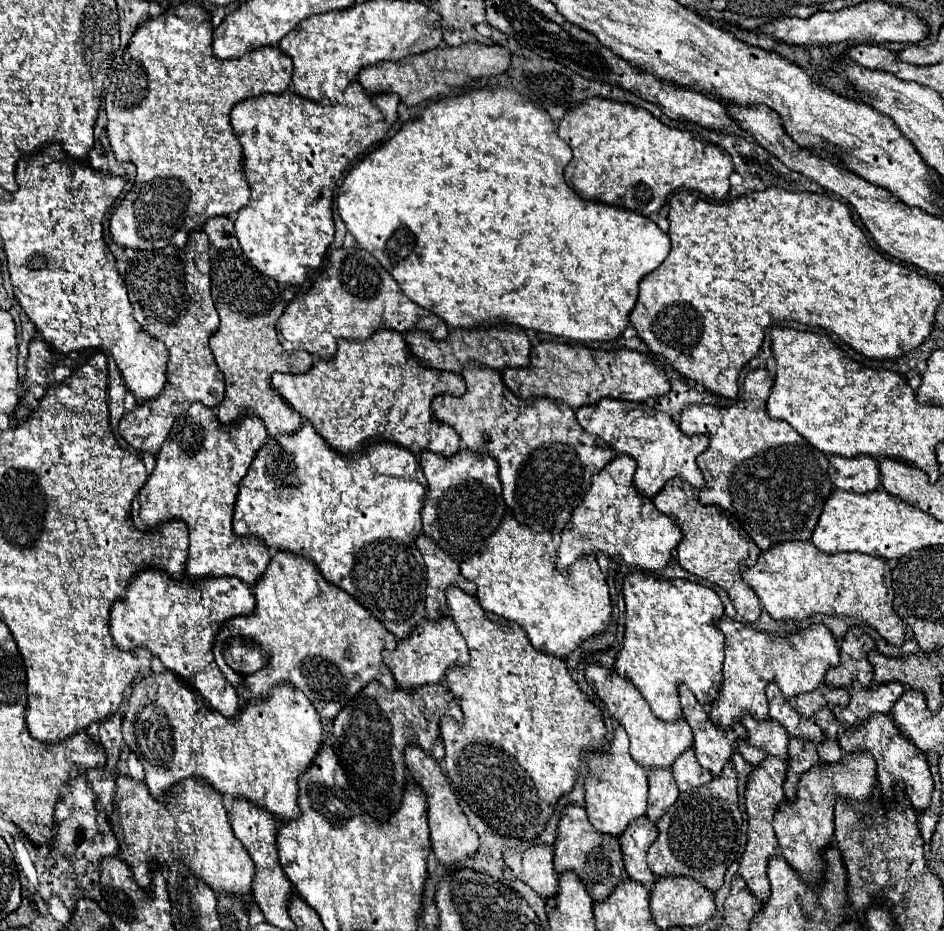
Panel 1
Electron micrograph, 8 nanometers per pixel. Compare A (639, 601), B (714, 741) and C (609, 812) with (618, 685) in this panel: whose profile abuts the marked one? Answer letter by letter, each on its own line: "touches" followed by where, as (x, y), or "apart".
A: touches (643, 698)
B: touches (691, 729)
C: touches (628, 747)

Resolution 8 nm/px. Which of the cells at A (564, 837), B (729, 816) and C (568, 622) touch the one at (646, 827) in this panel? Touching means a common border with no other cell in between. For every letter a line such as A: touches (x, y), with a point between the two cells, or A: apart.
A: touches (622, 857)
B: touches (649, 848)
C: apart

